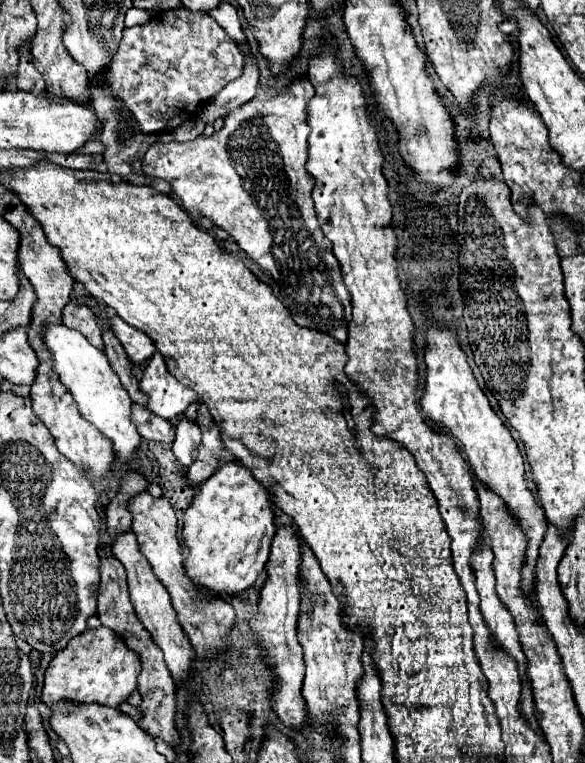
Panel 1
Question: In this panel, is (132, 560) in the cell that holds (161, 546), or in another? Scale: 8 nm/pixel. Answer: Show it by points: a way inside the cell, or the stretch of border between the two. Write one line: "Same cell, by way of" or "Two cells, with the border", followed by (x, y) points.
Two cells, with the border (131, 528), (135, 532), (136, 540), (139, 542), (140, 552), (147, 558), (155, 575), (169, 592), (171, 603), (177, 612), (179, 623), (182, 625)

